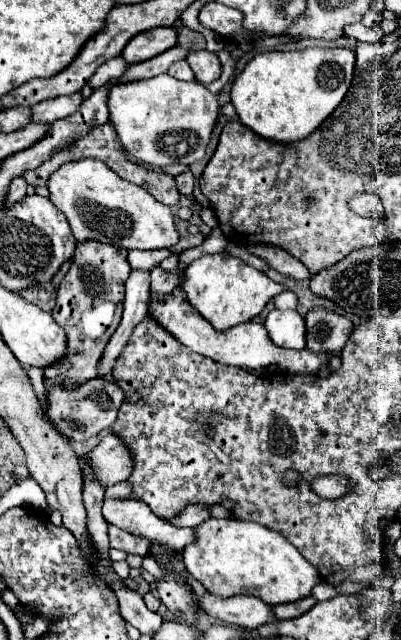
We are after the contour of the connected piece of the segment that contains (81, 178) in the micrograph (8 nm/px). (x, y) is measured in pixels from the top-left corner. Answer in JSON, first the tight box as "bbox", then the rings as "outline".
{"bbox":[48,158,180,250],"outline":[[[90,158],[64,164],[50,176],[48,190],[54,206],[68,218],[78,242],[98,240],[104,244],[118,244],[126,250],[158,250],[174,248],[180,240],[172,210],[158,202],[142,186],[120,178],[102,160]]]}

